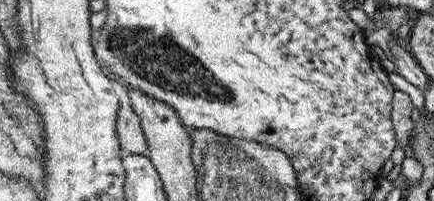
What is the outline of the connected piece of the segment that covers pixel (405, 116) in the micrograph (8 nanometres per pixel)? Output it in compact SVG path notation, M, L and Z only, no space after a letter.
M396 90L393 93L393 109L391 109L391 122L395 129L396 145L399 145L406 150L406 156L411 157L414 151L408 147L409 138L412 135L412 130L415 128L413 117L415 110L412 99L409 94Z

